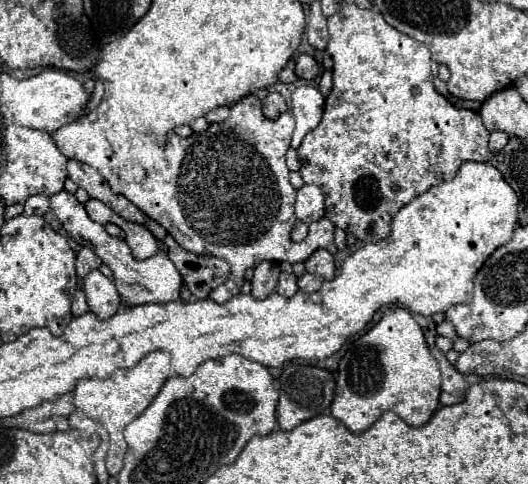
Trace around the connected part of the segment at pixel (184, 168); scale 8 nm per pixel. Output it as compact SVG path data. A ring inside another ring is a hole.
M255 93L241 97L235 105L231 105L231 115L225 121L209 125L203 133L191 133L189 137L179 137L169 133L165 141L159 141L151 131L135 131L127 129L123 121L123 109L115 105L115 99L105 97L91 113L83 115L75 123L69 123L53 133L55 143L67 159L77 159L101 171L113 191L123 193L131 199L139 209L147 213L153 221L161 223L169 235L187 251L195 251L199 255L217 255L223 257L231 265L231 277L225 285L219 285L209 293L209 299L217 303L225 303L237 293L241 293L243 277L251 265L257 265L263 259L271 261L305 261L315 249L327 249L331 253L337 251L333 241L333 223L327 217L321 217L319 223L311 225L311 231L305 241L293 243L291 229L295 223L293 201L295 189L289 181L289 167L285 163L285 153L291 147L291 135L295 129L295 119L287 111L279 119L269 121L261 115L261 101ZM139 163L143 169L141 179L131 177L131 165Z

